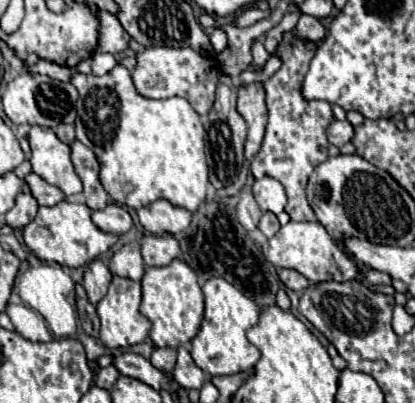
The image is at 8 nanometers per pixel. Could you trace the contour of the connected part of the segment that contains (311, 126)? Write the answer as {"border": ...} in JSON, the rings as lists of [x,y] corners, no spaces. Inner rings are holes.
{"border":[[[285,32],[283,40],[275,48],[275,56],[281,58],[281,68],[263,82],[265,88],[265,102],[269,110],[269,122],[263,146],[259,154],[251,162],[251,172],[255,178],[273,176],[277,178],[287,192],[287,206],[285,212],[291,216],[291,220],[315,220],[315,212],[311,210],[305,186],[307,178],[313,172],[313,168],[327,160],[329,156],[329,140],[325,136],[325,130],[333,122],[331,104],[323,100],[305,100],[301,94],[303,78],[309,70],[309,62],[317,52],[317,44],[313,40],[297,38],[293,32]]]}

